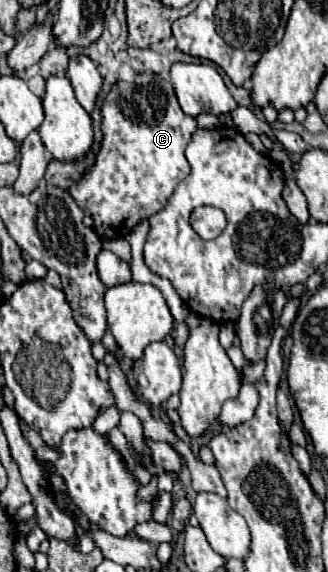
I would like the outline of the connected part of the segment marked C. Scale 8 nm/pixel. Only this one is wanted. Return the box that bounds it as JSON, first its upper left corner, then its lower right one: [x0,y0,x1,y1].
[68,73,198,239]

